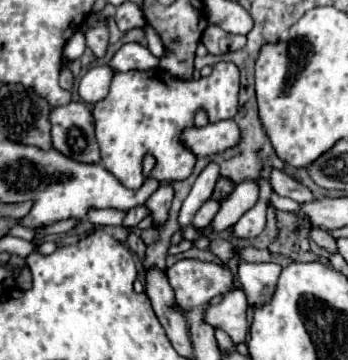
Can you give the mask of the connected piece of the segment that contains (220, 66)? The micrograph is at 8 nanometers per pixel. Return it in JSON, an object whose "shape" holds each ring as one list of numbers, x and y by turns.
{"shape":[[217,63,213,73,199,81,177,79,163,69,115,73,109,95,93,107,101,165,133,191,145,181,141,161,147,153,153,153,157,159,153,169,157,181,179,181,189,177,195,165,195,155,179,143,179,133,193,125,193,115,199,107,207,109,211,123,235,117,235,93,239,95,239,69,233,63]]}

